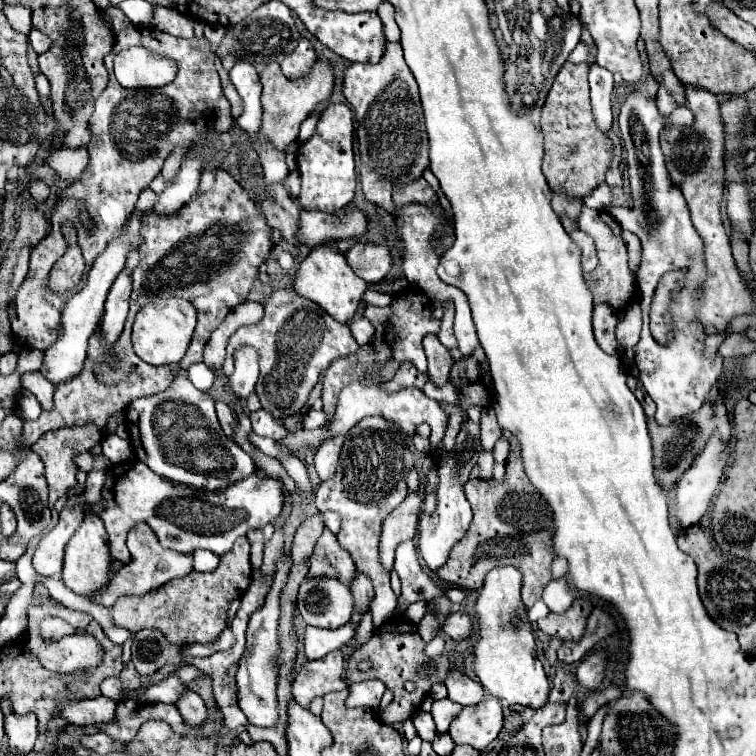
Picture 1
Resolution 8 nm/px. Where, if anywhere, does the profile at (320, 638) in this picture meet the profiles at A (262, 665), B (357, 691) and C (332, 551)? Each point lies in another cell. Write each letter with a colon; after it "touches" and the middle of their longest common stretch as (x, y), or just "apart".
A: apart
B: apart
C: apart

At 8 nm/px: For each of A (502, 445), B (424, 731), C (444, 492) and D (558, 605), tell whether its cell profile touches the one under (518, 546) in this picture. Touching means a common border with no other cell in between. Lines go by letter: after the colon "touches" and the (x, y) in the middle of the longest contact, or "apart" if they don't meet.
A: touches (510, 448)
B: apart
C: touches (466, 531)
D: touches (544, 587)

